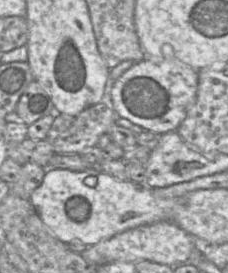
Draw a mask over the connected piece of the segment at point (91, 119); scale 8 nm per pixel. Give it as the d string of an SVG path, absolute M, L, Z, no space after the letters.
M99 102L94 104L75 116L59 114L48 131L46 140L53 147L55 153L79 154L85 148L95 147L101 135L105 134L108 128L116 123L120 117L115 110L106 104Z

